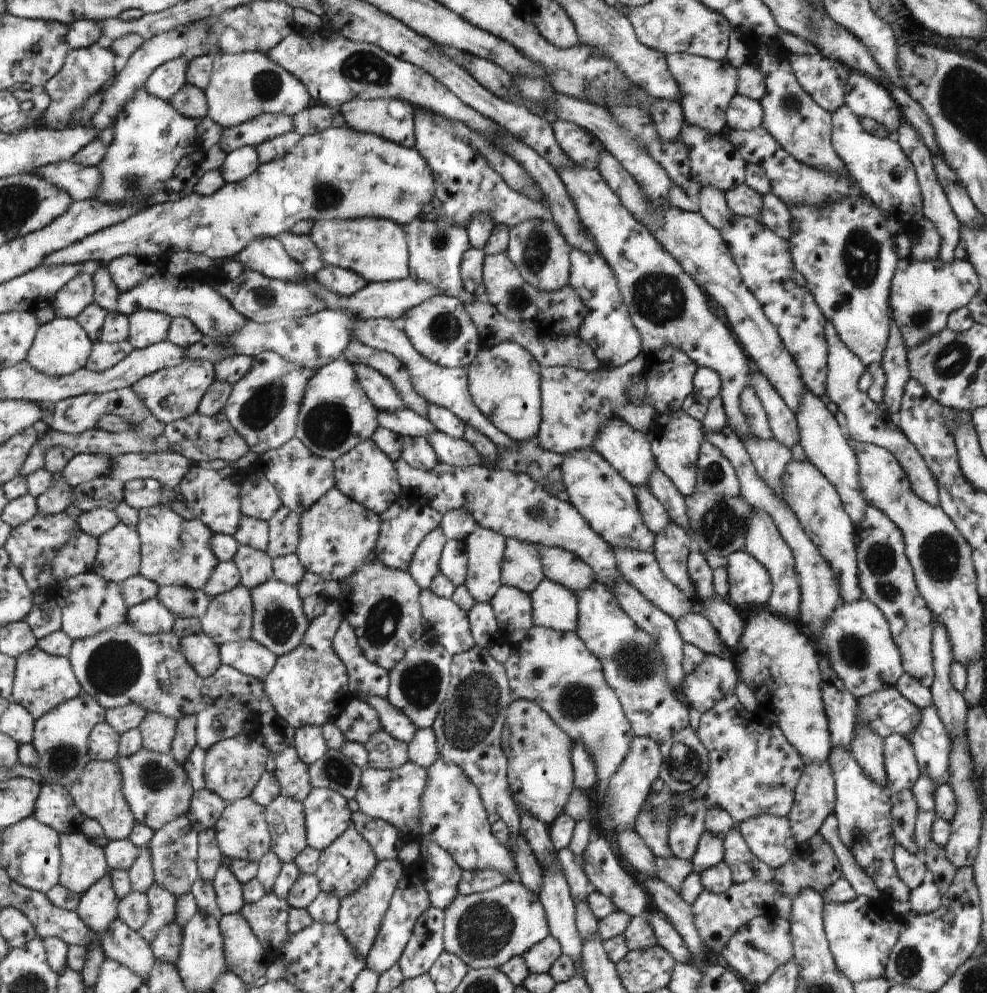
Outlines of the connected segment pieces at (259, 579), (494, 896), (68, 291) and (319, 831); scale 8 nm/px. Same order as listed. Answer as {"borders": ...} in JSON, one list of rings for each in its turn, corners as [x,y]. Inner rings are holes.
{"borders":[[[[240,545],[234,564],[238,567],[242,586],[250,591],[269,581],[273,574],[273,559],[264,551]]],[[[505,882],[497,886],[496,889],[482,894],[458,894],[453,904],[445,910],[444,951],[458,956],[470,969],[482,967],[498,969],[513,956],[522,957],[529,948],[544,940],[548,935],[550,935],[548,918],[541,901],[536,898],[536,894],[528,890],[521,882]]],[[[78,273],[72,280],[62,285],[55,292],[52,306],[59,319],[75,319],[86,306],[94,303],[96,284],[93,277],[86,273]]],[[[313,787],[302,802],[307,846],[328,849],[346,829],[352,826],[348,801],[339,793],[324,787]]]]}

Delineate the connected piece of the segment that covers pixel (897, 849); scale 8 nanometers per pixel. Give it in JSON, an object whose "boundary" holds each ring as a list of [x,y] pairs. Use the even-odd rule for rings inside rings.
{"boundary":[[[898,843],[893,848],[892,860],[900,880],[909,889],[915,889],[928,875],[927,866],[921,855],[912,854]]]}

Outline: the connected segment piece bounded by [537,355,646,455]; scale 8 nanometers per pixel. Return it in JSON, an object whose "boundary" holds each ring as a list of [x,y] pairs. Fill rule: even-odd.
{"boundary":[[[644,355],[618,368],[586,371],[572,367],[541,367],[541,417],[539,445],[547,451],[565,455],[580,449],[592,449],[598,429],[605,420],[616,417],[613,408],[628,402],[627,390],[646,368]]]}

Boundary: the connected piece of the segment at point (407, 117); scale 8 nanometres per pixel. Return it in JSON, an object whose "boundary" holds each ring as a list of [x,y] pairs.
{"boundary":[[[354,99],[340,106],[347,126],[363,133],[372,133],[405,147],[416,145],[415,105],[400,99]]]}

